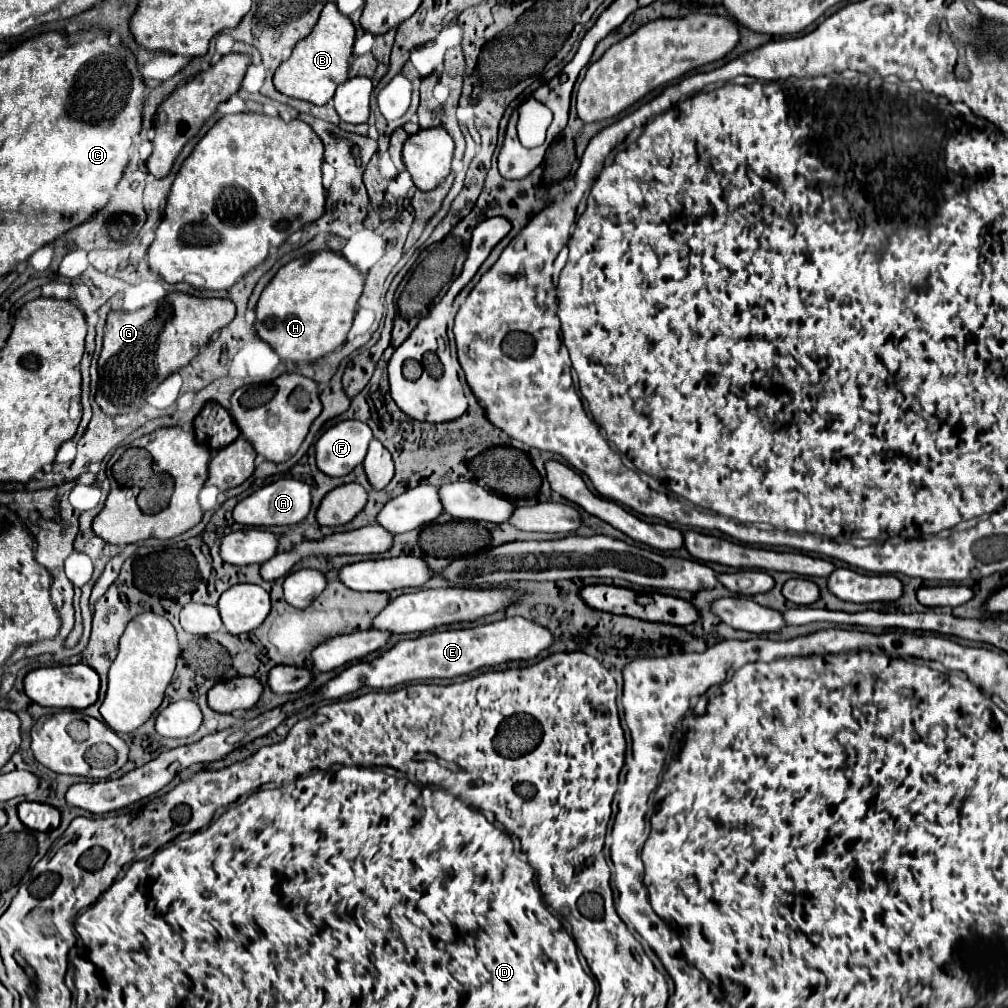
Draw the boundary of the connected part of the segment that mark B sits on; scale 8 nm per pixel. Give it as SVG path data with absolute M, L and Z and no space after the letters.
M327 3L313 31L299 45L295 45L291 57L277 67L273 75L277 91L315 105L329 103L335 95L337 85L349 79L349 61L353 55L353 43L355 43L355 27L351 19L343 15L335 3Z

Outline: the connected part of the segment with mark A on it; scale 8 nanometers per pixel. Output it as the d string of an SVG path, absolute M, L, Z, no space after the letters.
M279 479L271 485L261 487L253 495L241 499L233 509L233 519L241 525L251 527L273 527L273 525L295 525L301 523L311 511L311 487L297 479Z

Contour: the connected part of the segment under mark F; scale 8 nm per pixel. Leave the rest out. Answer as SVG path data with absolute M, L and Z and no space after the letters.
M339 421L315 445L317 467L329 477L351 473L353 467L363 463L371 439L373 433L363 421Z

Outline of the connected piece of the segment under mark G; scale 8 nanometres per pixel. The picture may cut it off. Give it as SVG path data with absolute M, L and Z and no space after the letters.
M169 293L139 311L111 311L105 325L103 351L99 357L99 387L95 403L107 415L135 413L145 399L171 373L185 367L209 337L235 317L231 299L199 299L189 293Z

